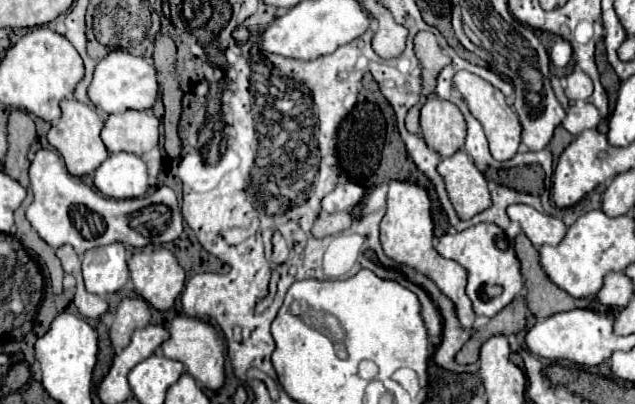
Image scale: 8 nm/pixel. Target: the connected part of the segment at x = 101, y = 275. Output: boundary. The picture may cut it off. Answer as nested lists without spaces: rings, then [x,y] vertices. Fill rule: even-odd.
[[[123,243],[89,249],[81,261],[85,289],[95,295],[119,291],[129,281],[127,253]]]

